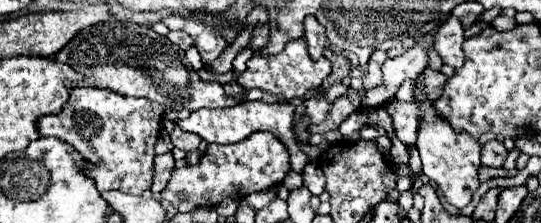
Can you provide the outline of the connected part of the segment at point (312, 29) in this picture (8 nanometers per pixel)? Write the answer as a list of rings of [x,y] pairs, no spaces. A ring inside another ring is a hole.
[[[305,18],[305,42],[309,48],[309,56],[313,60],[323,58],[327,38],[325,38],[325,28],[317,22],[317,18]]]

